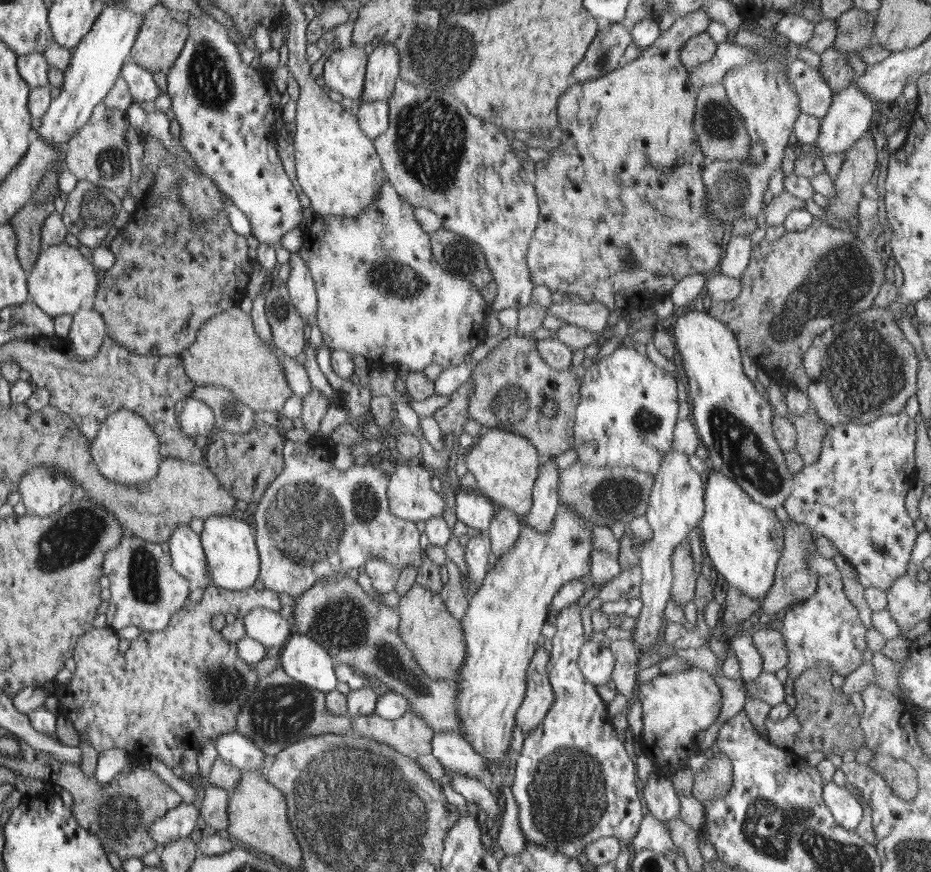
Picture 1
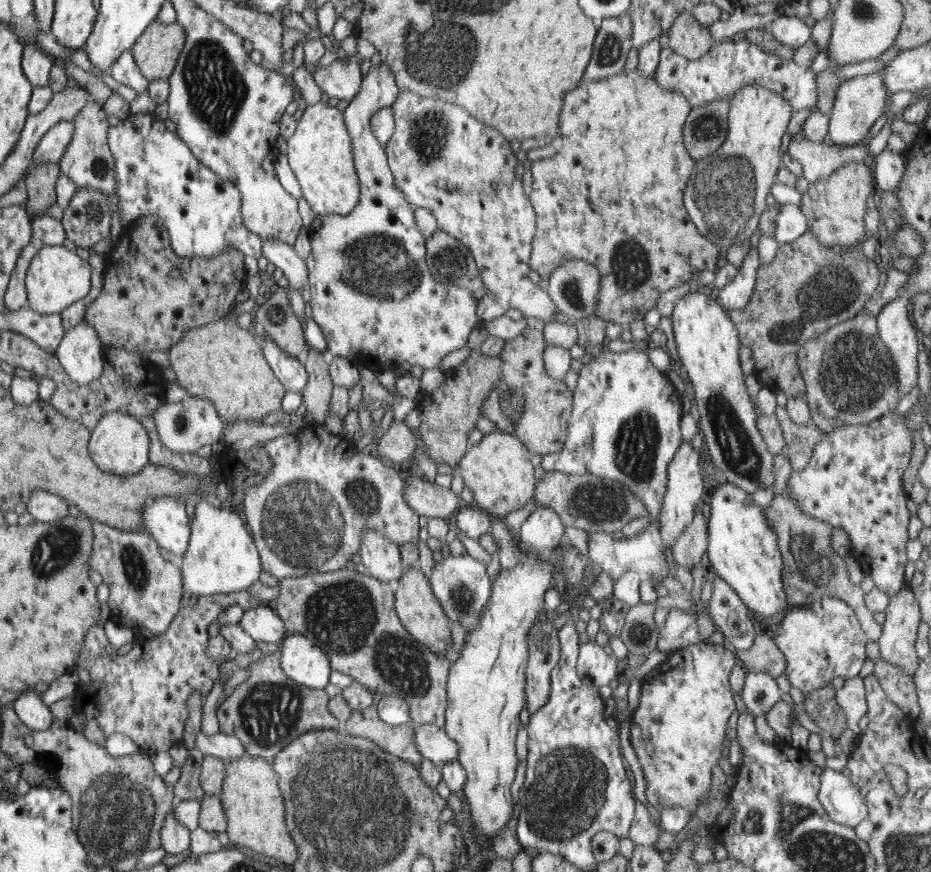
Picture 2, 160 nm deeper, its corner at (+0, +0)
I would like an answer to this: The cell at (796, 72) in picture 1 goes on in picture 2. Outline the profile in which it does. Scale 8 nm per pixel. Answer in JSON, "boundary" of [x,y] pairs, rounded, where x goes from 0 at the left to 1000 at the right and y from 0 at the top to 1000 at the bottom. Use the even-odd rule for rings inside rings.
{"boundary":[[[784,46],[768,48],[756,64],[749,69],[737,69],[735,64],[724,62],[721,54],[713,55],[708,65],[708,76],[706,77],[706,95],[711,101],[718,103],[727,103],[736,110],[741,118],[742,125],[756,122],[759,117],[769,117],[770,115],[786,115],[788,109],[802,96],[813,94],[822,99],[825,103],[837,108],[842,115],[845,115],[853,130],[861,125],[878,126],[878,86],[868,77],[859,77],[853,72],[853,69],[840,69],[836,63],[829,60],[822,60],[816,53],[799,46],[798,48],[787,49]]]}

